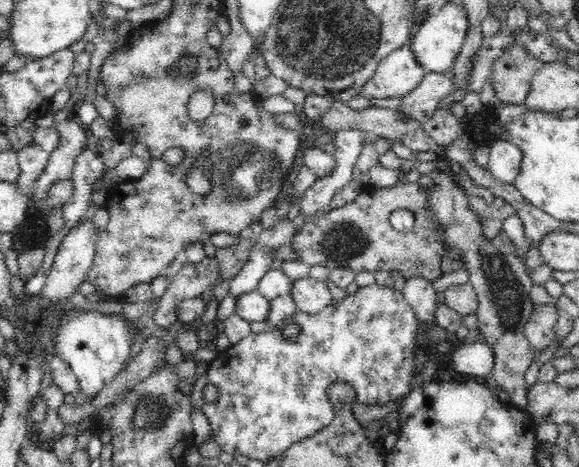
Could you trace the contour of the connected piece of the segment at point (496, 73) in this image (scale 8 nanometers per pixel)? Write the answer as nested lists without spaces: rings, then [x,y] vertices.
[[[512,45],[499,56],[489,78],[496,98],[505,105],[524,105],[528,99],[532,80],[545,64],[530,55],[526,47]]]

